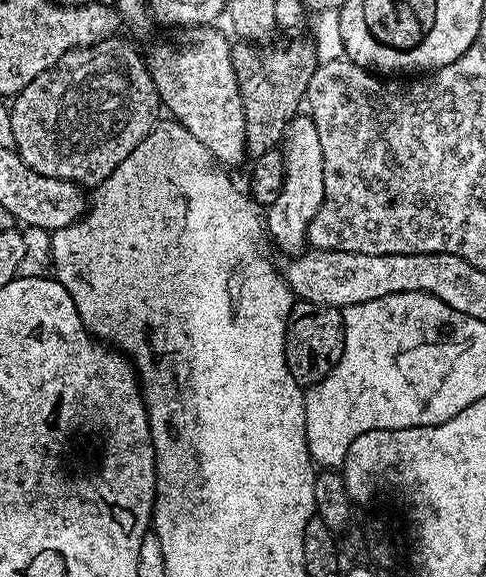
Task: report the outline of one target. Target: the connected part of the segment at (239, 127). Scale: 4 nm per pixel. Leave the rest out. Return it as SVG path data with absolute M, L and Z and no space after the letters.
M205 27L190 45L157 45L147 53L149 74L155 83L161 105L170 118L179 122L207 151L214 162L222 166L246 164L247 143L246 111L243 107L242 96L239 95L239 83L235 79L234 68L231 67L231 41L228 41L217 27Z

